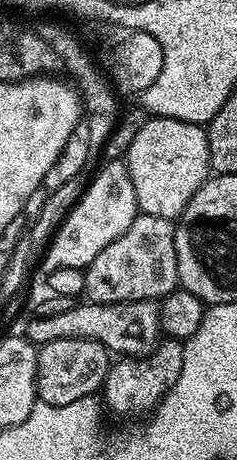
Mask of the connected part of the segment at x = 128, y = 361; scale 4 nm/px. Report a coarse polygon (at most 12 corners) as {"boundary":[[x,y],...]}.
{"boundary":[[184,345],[109,367],[102,400],[120,416],[151,413],[182,374]]}

